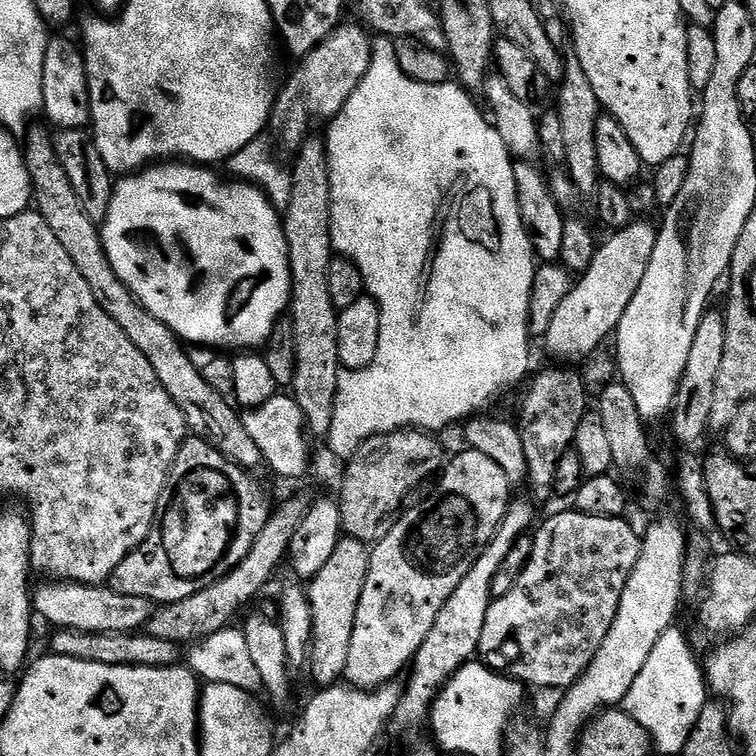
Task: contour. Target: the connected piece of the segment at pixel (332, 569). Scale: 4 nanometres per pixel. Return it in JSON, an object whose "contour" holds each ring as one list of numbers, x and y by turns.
{"contour":[[341,538,326,566,318,570,313,580,307,581,308,604,312,607,312,645,308,647,306,669,317,689,341,683,350,658,350,638,354,634,362,586,366,586,369,555,370,548,365,541]]}

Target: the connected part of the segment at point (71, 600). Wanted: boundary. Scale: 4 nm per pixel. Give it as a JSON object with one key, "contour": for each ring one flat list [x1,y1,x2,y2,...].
{"contour":[[40,582,32,592,32,606,37,617,40,616,56,630,75,630,76,632,139,632,145,627,154,611,154,604,146,598,118,594,109,586,98,584,73,584,71,582]]}

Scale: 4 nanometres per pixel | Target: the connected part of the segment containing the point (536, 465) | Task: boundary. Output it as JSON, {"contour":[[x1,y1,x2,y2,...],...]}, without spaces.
{"contour":[[568,366,554,367,556,368,548,368,545,372,538,373,536,377,535,375,531,377,532,385,524,392,524,401,520,404,520,420,518,419,522,450,526,452,528,463,526,484,540,496,553,491,552,483,554,482,554,470,558,466,558,458,562,458,562,454,566,454,575,445,578,422,582,422,585,412,590,408,588,404,590,390,584,385,583,375,579,371,571,372,573,369]]}

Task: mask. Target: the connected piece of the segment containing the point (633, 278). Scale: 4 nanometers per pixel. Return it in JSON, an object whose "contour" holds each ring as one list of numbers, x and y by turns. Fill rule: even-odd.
{"contour":[[634,220,624,228,617,229,605,243,602,242,600,249,596,252,589,268,573,285,573,288,558,306,554,313,553,321,550,322,544,337,547,352,562,364,580,364,585,358,593,355,607,337,608,339,615,333,617,325,620,324,622,314,625,313,626,306,633,300,639,286,642,284,643,275,650,264,650,257,654,252,654,242,656,241,657,229,646,222]]}

